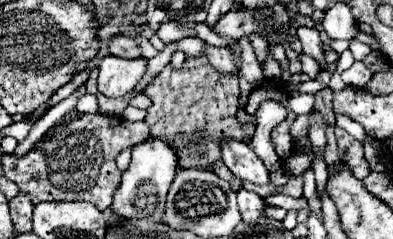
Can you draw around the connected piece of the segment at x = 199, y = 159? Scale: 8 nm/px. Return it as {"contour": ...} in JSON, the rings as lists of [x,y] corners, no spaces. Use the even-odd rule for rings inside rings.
{"contour":[[[187,56],[181,68],[173,68],[171,64],[167,64],[159,76],[147,86],[145,94],[153,100],[153,106],[147,110],[147,118],[145,122],[151,128],[151,136],[157,136],[159,140],[165,140],[169,144],[173,144],[173,150],[179,156],[179,168],[209,168],[215,160],[221,158],[221,138],[223,136],[231,136],[237,140],[243,140],[245,136],[253,134],[253,126],[251,124],[239,124],[239,120],[235,118],[237,114],[237,100],[239,100],[239,78],[237,72],[231,74],[223,74],[219,70],[215,70],[207,56]]]}

